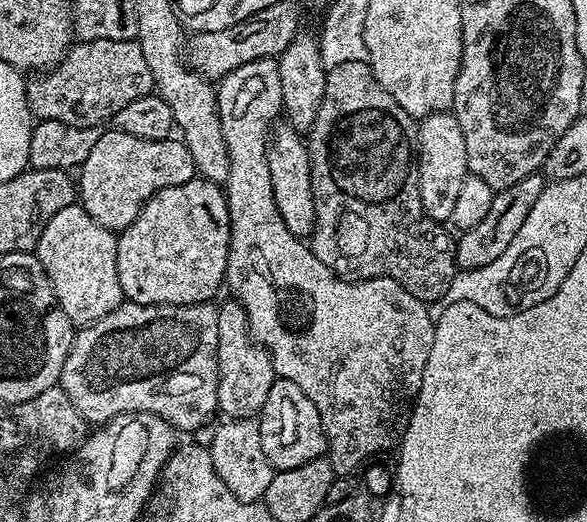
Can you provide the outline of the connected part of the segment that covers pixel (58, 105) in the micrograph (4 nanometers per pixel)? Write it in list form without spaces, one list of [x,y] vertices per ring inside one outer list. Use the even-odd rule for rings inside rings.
[[[83,40],[74,43],[54,68],[34,76],[37,77],[30,79],[25,85],[29,111],[34,117],[38,121],[54,120],[80,128],[97,128],[104,120],[112,121],[113,116],[123,110],[123,106],[154,91],[151,69],[148,68],[143,50],[139,50],[136,40]]]

